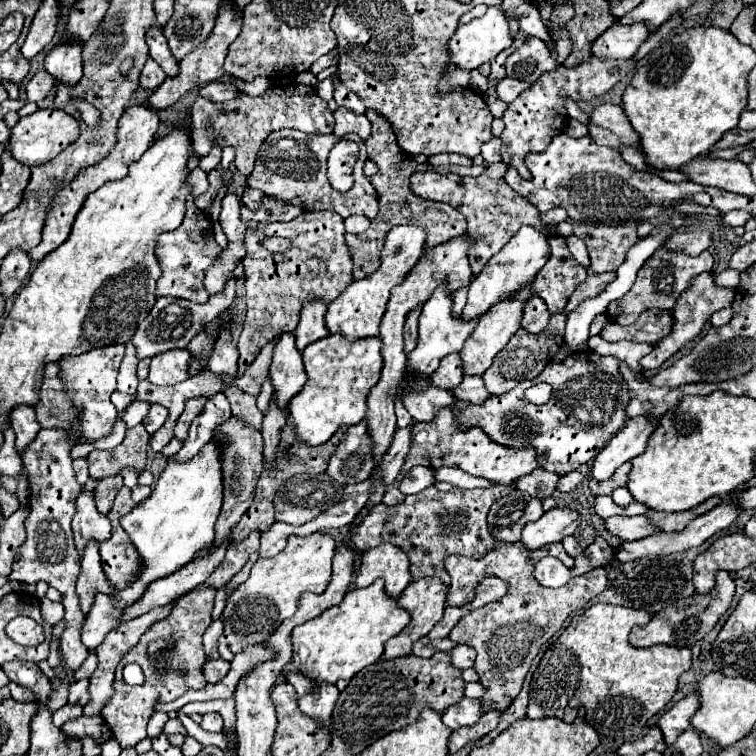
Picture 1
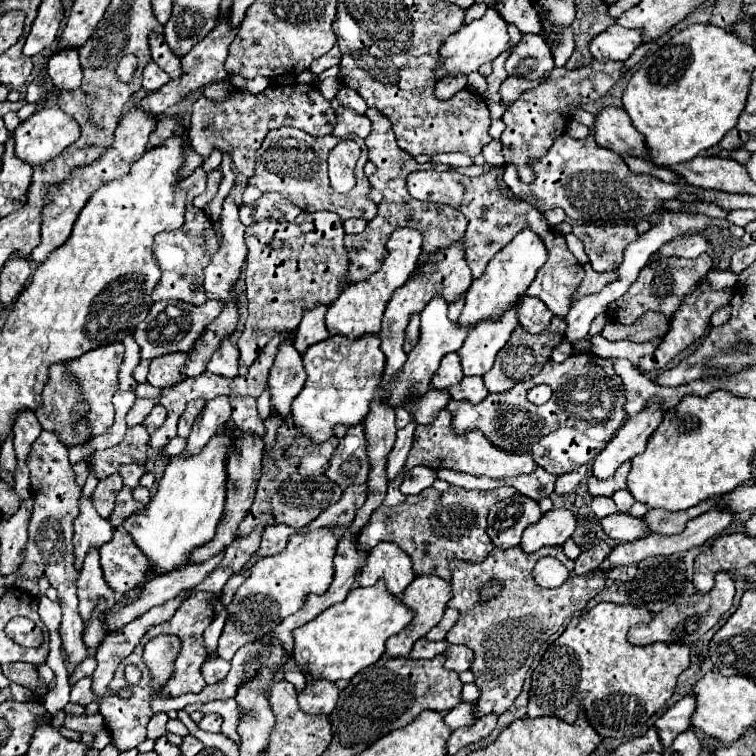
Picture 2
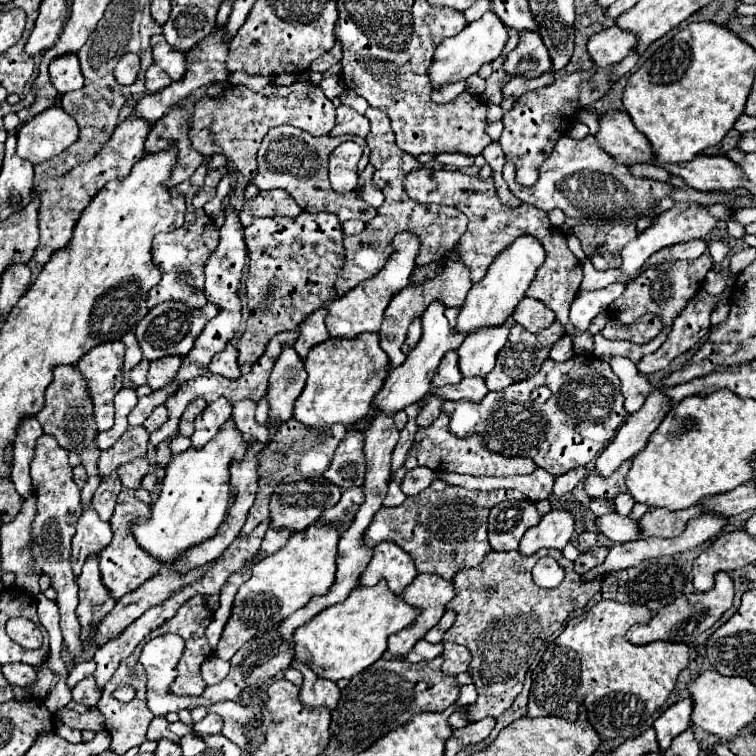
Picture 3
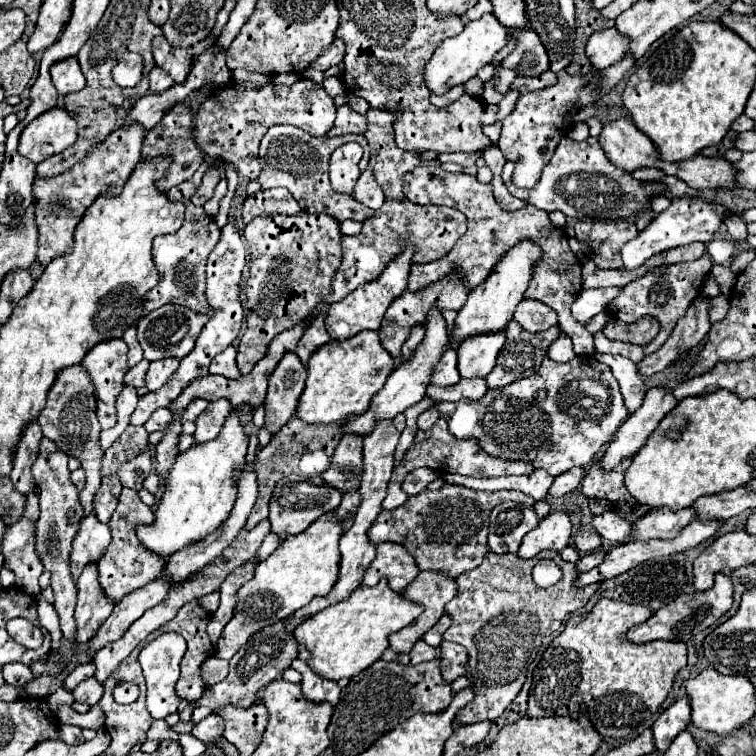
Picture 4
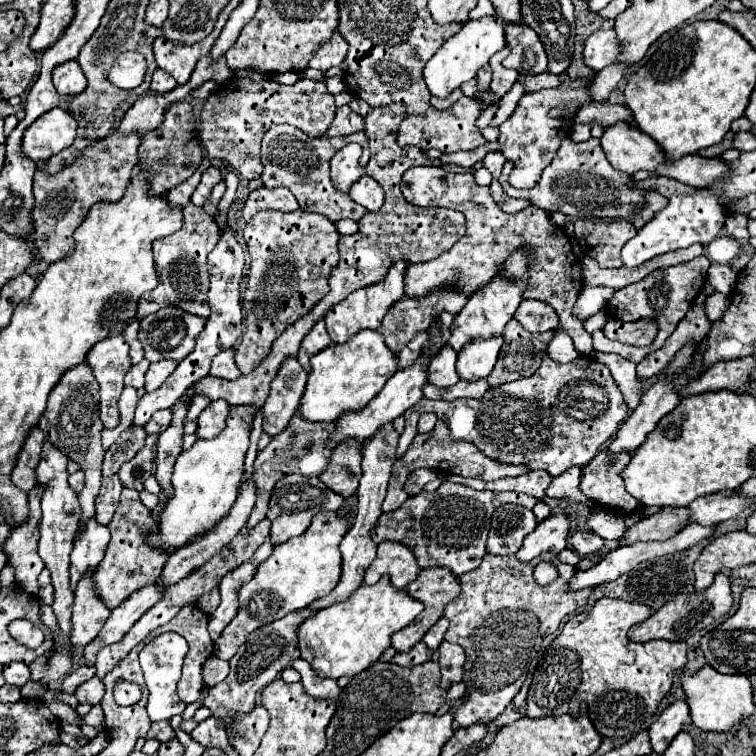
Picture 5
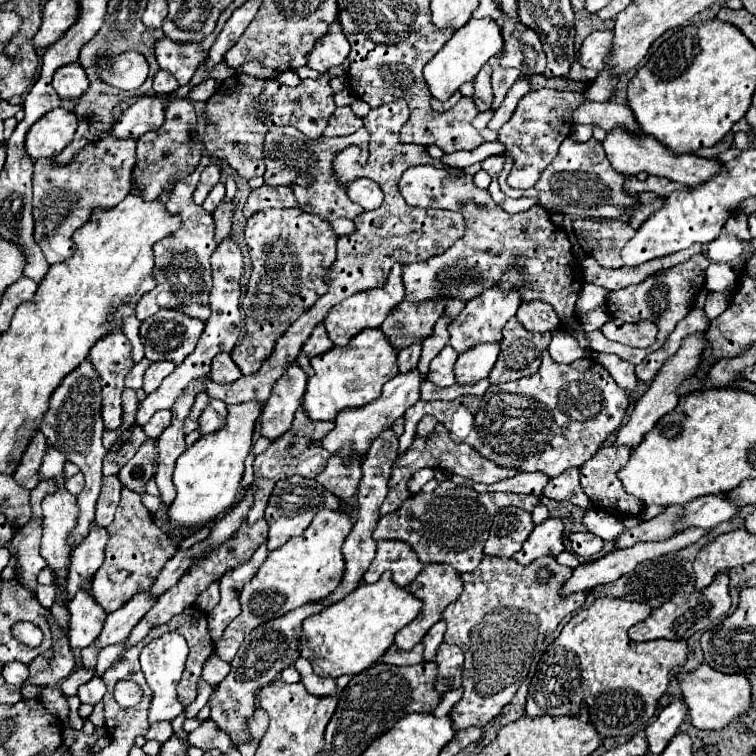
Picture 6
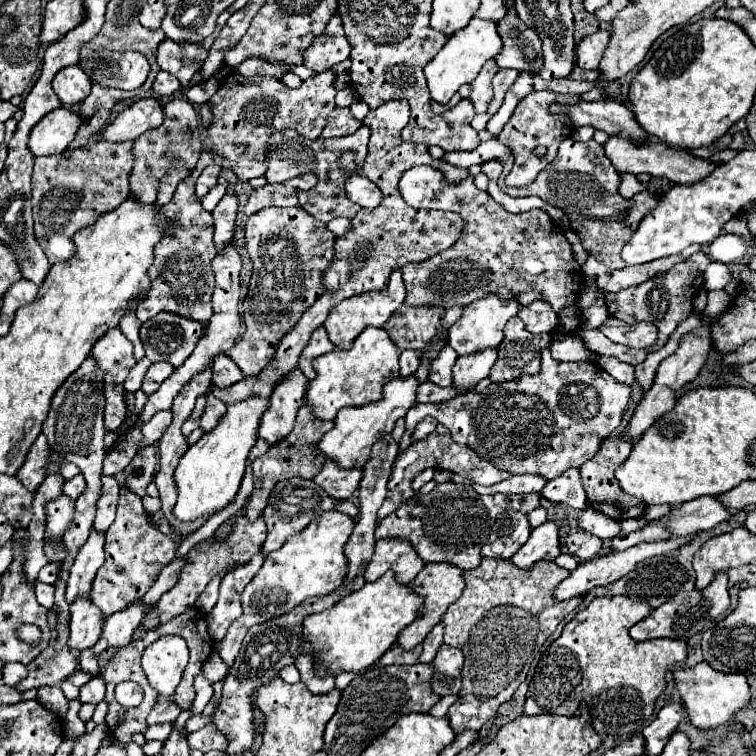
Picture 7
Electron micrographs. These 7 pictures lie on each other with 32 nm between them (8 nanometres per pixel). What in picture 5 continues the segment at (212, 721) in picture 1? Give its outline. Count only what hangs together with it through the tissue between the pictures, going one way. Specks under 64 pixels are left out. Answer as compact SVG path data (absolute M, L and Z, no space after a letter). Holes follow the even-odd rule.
M208 716L206 720L202 720L192 732L190 736L194 740L198 740L204 748L222 748L226 750L228 748L228 738L226 738L226 732L224 732L224 724L222 720L216 720L214 716Z

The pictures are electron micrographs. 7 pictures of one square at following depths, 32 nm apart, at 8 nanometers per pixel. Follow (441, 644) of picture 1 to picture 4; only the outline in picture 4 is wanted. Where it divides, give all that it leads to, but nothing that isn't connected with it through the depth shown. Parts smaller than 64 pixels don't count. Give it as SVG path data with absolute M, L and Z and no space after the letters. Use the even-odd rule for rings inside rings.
M418 640L408 654L398 656L398 662L402 662L402 664L420 664L420 662L428 662L428 660L436 658L438 654L440 654L440 648L434 648L434 646L426 644L424 640Z

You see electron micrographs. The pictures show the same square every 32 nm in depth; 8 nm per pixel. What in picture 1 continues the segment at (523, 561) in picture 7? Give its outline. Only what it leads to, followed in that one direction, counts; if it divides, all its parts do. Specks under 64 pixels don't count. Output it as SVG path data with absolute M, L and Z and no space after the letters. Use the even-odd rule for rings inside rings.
M552 508L544 512L544 516L532 524L524 526L522 540L526 548L542 548L544 544L562 542L564 536L576 532L580 524L580 514L572 508Z

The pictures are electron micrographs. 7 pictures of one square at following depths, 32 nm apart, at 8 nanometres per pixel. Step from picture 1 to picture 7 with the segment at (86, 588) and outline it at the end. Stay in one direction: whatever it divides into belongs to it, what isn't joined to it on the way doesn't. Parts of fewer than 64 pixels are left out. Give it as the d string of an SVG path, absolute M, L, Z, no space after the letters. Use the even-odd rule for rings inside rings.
M78 596L70 604L70 638L68 646L74 650L92 648L100 638L104 624L104 614L92 604L90 598Z

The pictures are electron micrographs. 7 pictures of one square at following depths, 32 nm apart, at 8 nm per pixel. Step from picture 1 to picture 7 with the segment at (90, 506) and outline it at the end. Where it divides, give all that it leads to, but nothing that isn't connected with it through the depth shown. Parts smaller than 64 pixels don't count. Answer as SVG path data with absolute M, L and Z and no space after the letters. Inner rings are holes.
M92 530L88 540L82 544L80 552L76 554L76 560L70 568L70 578L66 586L66 600L74 602L78 594L88 596L92 580L98 572L98 568L104 564L104 532Z

